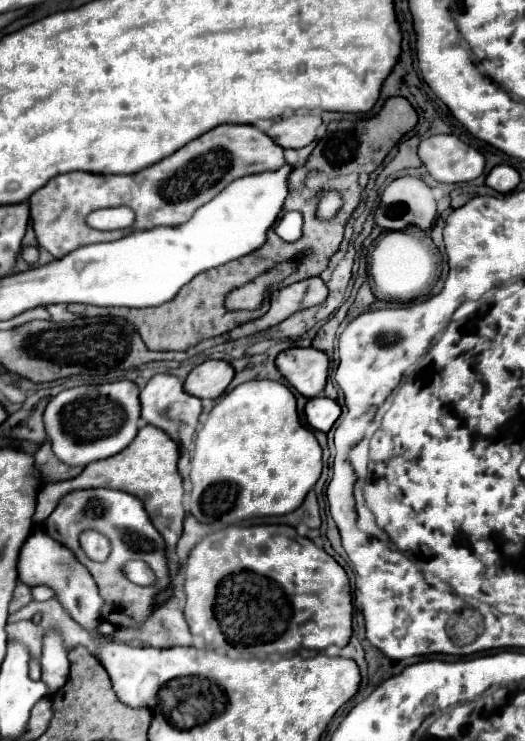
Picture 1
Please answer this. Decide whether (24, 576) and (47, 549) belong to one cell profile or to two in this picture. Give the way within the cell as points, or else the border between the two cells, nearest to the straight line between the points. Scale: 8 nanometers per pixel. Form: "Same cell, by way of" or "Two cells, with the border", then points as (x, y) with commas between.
Same cell, by way of (31, 560)

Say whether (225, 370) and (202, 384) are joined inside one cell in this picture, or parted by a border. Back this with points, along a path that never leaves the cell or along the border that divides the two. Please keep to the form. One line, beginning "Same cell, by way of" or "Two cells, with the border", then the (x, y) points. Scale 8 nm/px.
Same cell, by way of (213, 376)

